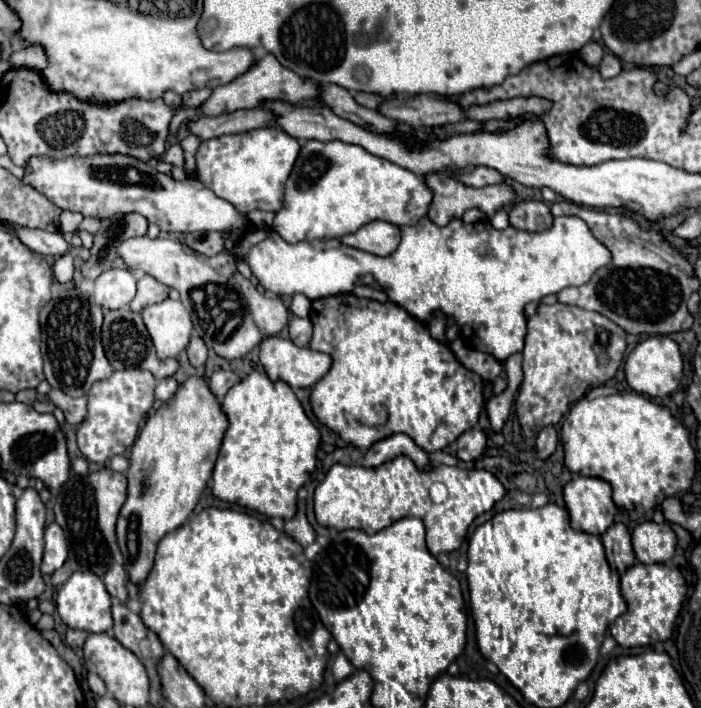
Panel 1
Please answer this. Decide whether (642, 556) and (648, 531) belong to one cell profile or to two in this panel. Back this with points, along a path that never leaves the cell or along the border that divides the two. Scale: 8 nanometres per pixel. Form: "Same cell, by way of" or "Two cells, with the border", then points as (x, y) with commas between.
Same cell, by way of (639, 553), (640, 532), (643, 528)

